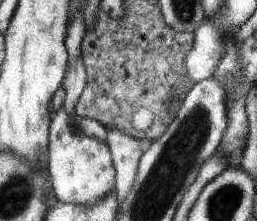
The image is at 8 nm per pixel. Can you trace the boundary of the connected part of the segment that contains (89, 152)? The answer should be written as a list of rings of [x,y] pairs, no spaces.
[[[63,106],[50,115],[47,170],[57,199],[67,205],[96,205],[115,188],[109,148],[98,139],[80,135]]]

